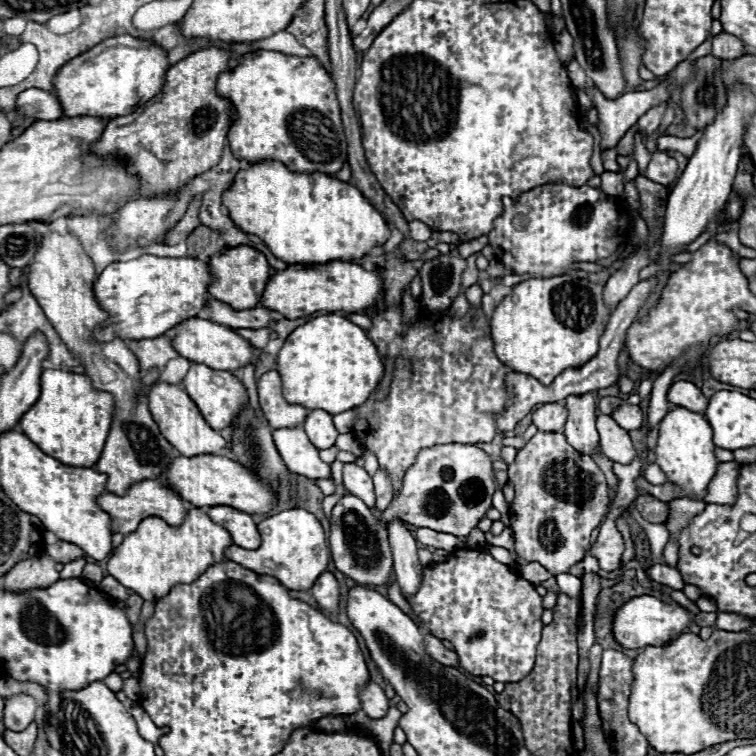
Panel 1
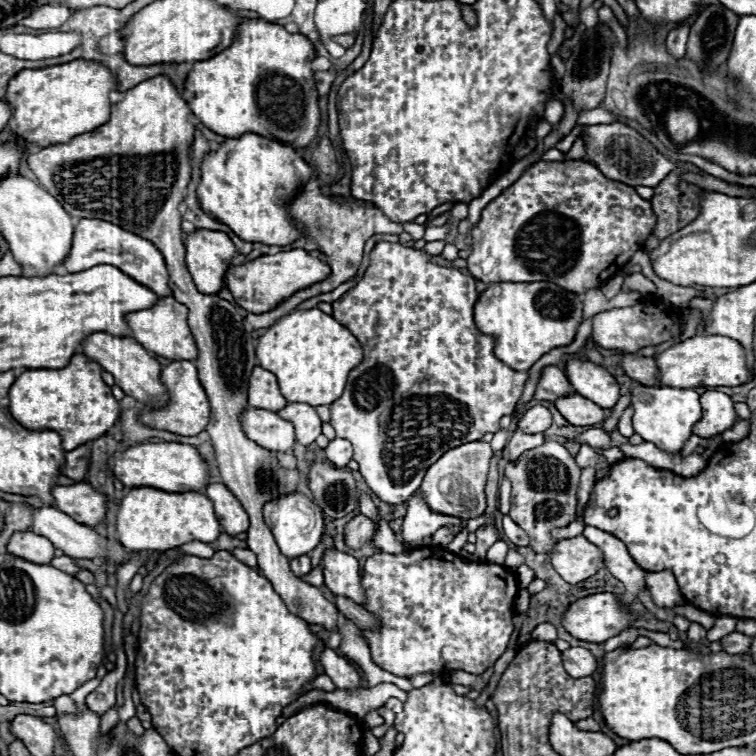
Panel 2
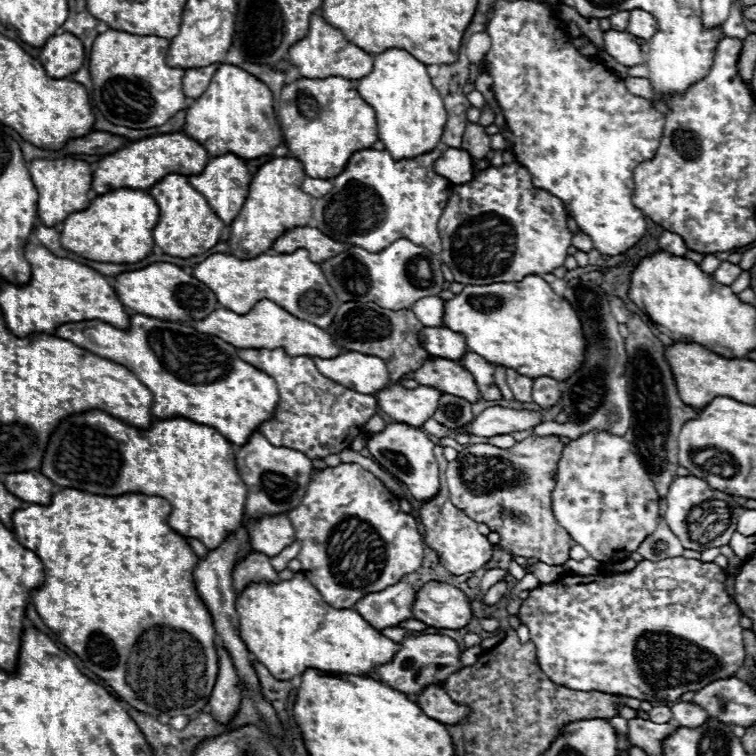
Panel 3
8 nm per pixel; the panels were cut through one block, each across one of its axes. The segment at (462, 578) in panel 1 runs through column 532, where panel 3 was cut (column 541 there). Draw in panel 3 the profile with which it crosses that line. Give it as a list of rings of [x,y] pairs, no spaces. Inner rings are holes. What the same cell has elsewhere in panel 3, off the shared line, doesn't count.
[[[684,556],[678,558],[666,558],[660,562],[644,560],[634,570],[610,576],[606,572],[600,572],[596,576],[562,576],[558,582],[542,584],[524,600],[520,606],[520,620],[530,628],[530,638],[538,648],[538,662],[544,674],[552,678],[552,682],[560,682],[564,686],[572,686],[574,690],[604,690],[608,694],[620,694],[630,696],[638,700],[652,700],[652,702],[676,702],[686,692],[698,692],[706,684],[734,676],[746,658],[746,648],[742,640],[742,626],[740,626],[740,608],[726,592],[726,574],[724,570],[714,562],[702,562],[702,560],[688,560]]]

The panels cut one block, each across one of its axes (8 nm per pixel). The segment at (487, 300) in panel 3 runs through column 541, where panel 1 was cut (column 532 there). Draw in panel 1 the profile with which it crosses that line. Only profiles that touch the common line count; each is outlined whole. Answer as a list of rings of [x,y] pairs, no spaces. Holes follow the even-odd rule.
[[[570,274],[554,278],[528,278],[516,284],[514,290],[508,296],[504,296],[504,300],[494,308],[490,322],[494,348],[500,362],[510,366],[514,372],[522,372],[536,378],[542,386],[550,386],[552,380],[566,368],[594,358],[598,352],[600,338],[598,328],[600,322],[608,316],[608,310],[602,302],[602,290],[604,286]]]

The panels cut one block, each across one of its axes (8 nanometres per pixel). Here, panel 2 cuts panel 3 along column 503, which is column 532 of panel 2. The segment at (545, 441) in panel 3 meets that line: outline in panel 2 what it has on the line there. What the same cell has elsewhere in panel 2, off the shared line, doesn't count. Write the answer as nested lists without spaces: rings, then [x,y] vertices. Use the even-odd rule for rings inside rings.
[[[544,442],[538,448],[526,450],[518,460],[504,466],[504,476],[512,484],[510,518],[530,536],[530,548],[540,554],[550,554],[556,540],[550,538],[552,528],[568,526],[576,520],[576,490],[580,468],[574,456],[560,442]]]

